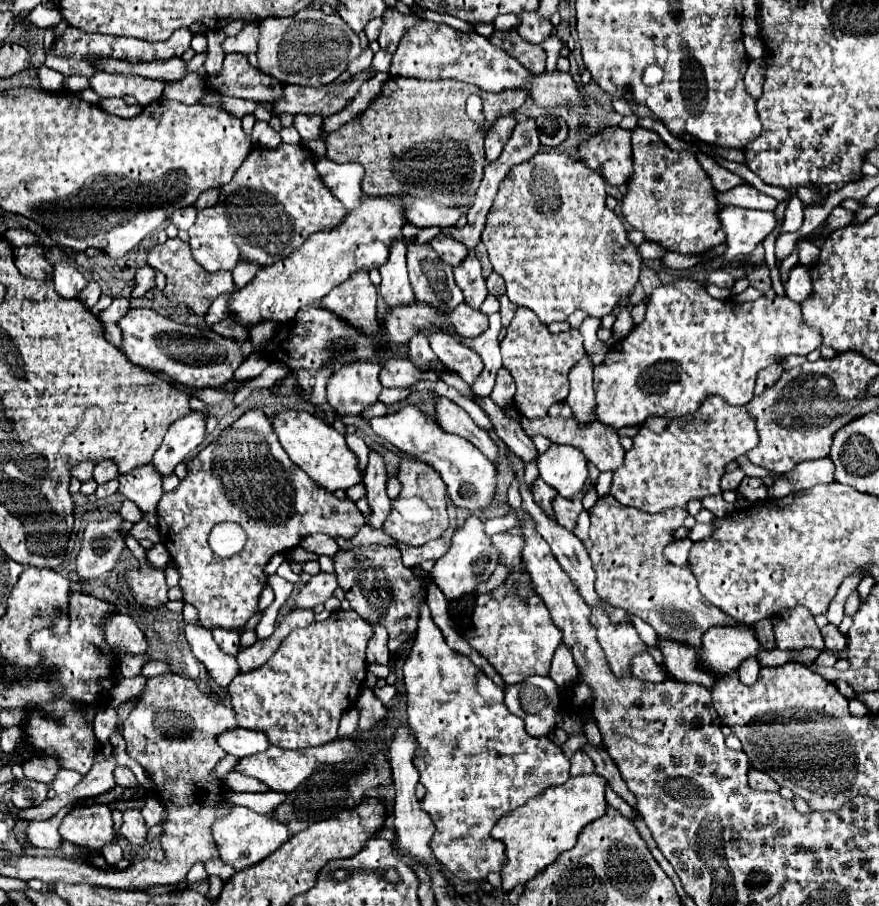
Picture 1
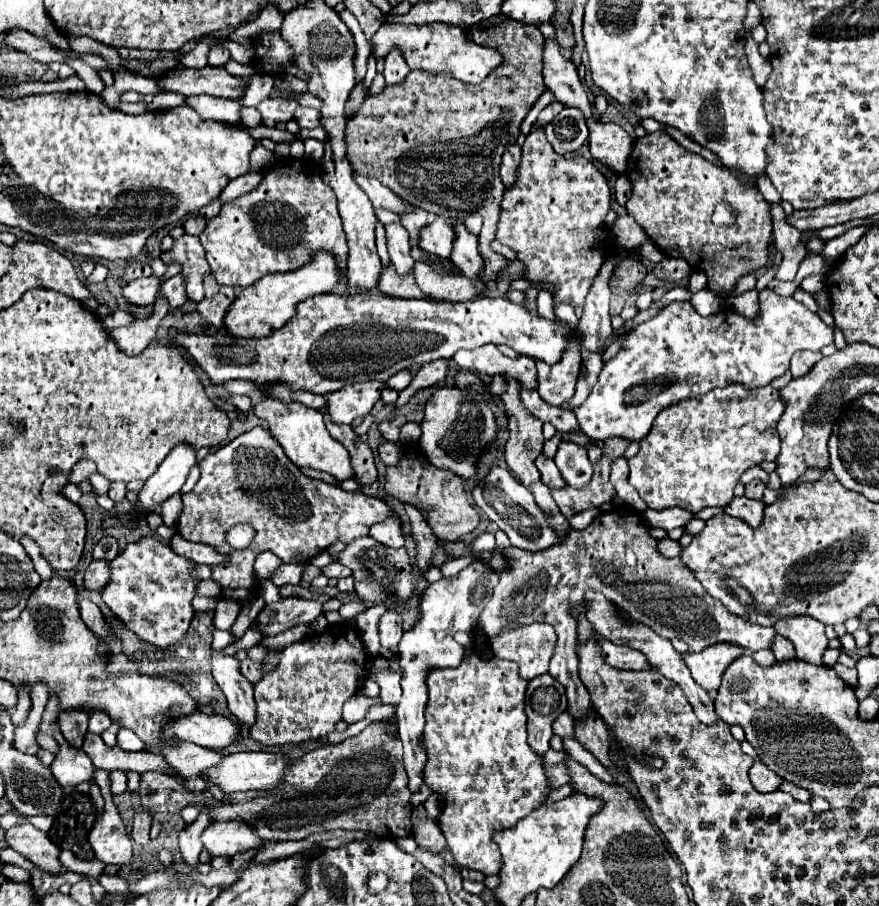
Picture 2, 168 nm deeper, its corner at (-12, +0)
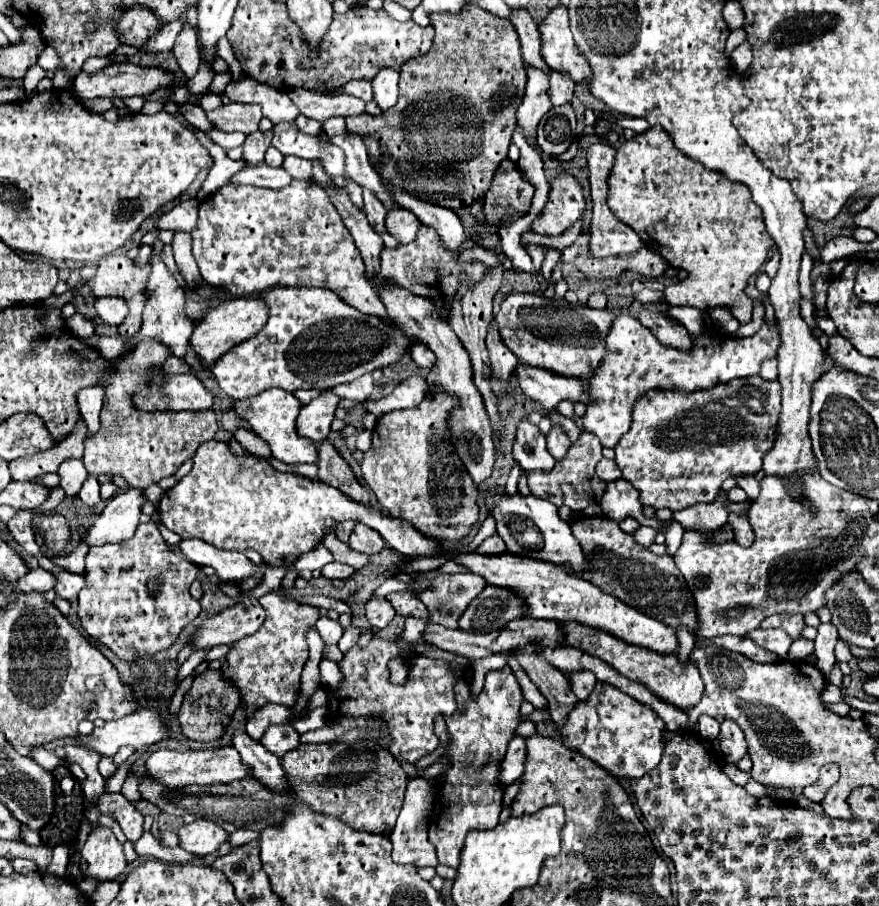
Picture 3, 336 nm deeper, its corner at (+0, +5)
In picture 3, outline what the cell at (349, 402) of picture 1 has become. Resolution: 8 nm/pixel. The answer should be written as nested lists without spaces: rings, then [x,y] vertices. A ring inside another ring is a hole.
[[[322,390],[318,398],[314,398],[310,404],[306,404],[300,410],[300,416],[296,420],[298,434],[320,442],[330,434],[330,424],[334,420],[334,412],[340,404],[340,396],[336,396],[330,390]]]

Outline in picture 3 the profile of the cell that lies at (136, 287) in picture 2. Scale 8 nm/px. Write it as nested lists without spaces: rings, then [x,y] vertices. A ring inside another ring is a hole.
[[[98,298],[96,308],[106,324],[122,324],[128,316],[128,302],[124,298]]]

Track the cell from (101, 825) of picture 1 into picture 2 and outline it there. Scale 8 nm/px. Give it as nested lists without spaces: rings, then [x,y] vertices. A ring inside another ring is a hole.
[[[104,797],[104,801],[104,815],[96,821],[96,827],[88,835],[94,857],[106,865],[132,865],[132,841],[126,833],[126,827],[112,797]]]

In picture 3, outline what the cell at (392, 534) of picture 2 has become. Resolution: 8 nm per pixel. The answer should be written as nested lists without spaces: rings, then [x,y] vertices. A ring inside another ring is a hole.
[[[356,526],[352,530],[352,536],[348,540],[348,546],[356,552],[364,554],[378,554],[384,548],[384,538],[380,538],[378,532],[374,532],[368,526]]]

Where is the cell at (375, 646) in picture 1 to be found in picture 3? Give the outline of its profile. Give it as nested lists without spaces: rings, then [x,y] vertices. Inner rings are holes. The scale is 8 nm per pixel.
[[[372,598],[366,602],[366,618],[370,622],[370,626],[384,630],[392,618],[394,618],[394,608],[386,598]]]

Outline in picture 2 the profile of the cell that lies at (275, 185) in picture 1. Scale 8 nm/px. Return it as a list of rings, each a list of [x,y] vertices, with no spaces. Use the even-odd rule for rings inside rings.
[[[282,165],[282,169],[266,169],[264,183],[248,193],[248,199],[250,205],[244,205],[241,198],[222,205],[222,211],[208,221],[208,227],[199,235],[210,271],[220,285],[246,289],[268,273],[300,269],[316,251],[334,255],[340,277],[346,275],[346,235],[336,211],[336,197],[322,181],[320,167],[306,169],[304,165],[302,171],[296,171],[290,165]]]

